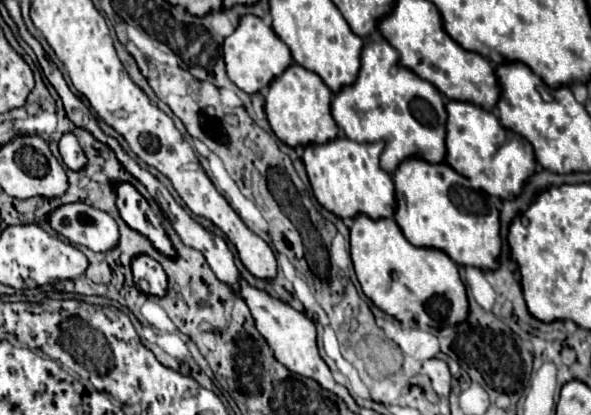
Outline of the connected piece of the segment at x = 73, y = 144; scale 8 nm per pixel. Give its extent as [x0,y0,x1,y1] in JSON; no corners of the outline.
[59,132,87,170]

